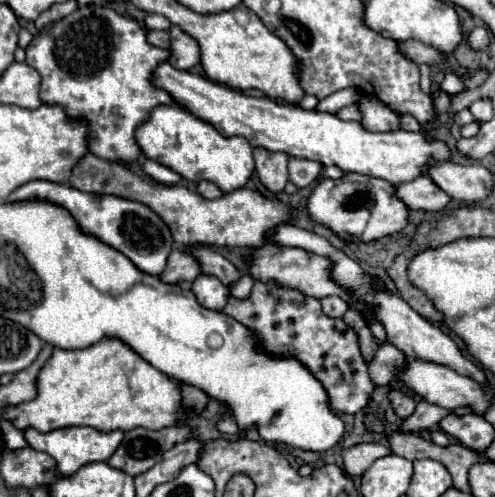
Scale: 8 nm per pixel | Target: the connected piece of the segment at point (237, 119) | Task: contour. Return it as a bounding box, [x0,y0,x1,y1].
[152,63,450,183]

